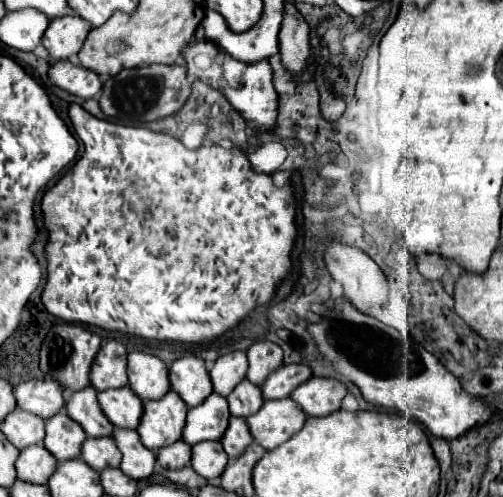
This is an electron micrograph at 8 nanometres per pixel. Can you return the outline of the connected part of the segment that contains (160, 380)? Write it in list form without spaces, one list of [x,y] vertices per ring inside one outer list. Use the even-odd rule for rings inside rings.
[[[142,351],[128,353],[128,381],[130,389],[142,399],[160,399],[160,395],[168,393],[168,365]]]

